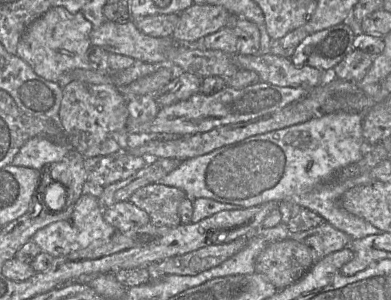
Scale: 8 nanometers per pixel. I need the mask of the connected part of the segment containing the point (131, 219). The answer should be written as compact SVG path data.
M121 201L103 208L103 217L117 232L127 232L150 224L149 215L130 201Z

